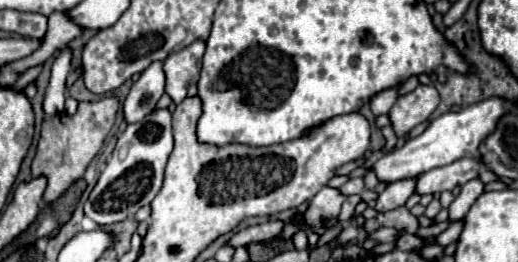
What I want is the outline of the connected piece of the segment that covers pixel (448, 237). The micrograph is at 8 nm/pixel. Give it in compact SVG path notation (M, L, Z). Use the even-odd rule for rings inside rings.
M461 219L461 221L453 221L441 235L435 237L435 241L437 241L439 245L449 245L449 243L453 243L453 241L459 239L461 231L463 231L463 219Z

